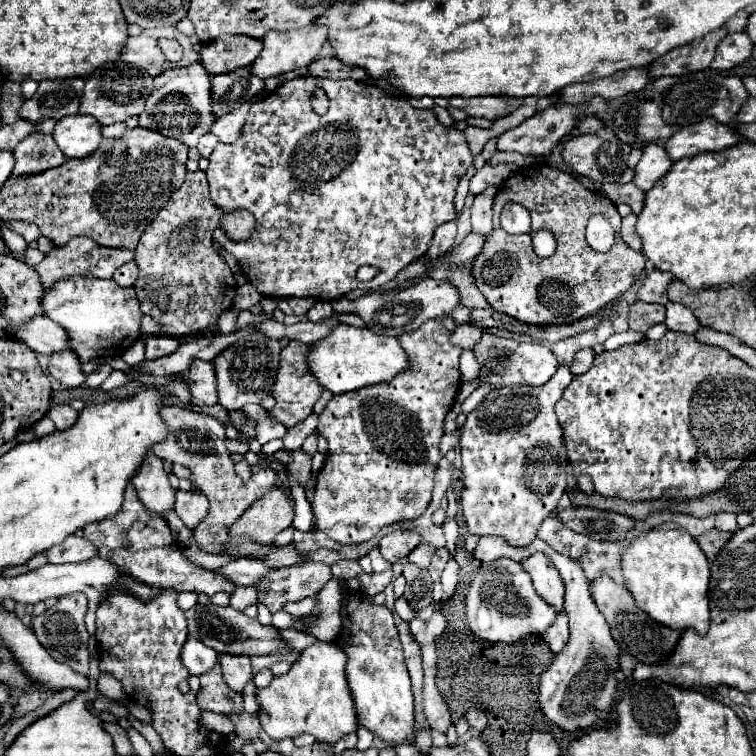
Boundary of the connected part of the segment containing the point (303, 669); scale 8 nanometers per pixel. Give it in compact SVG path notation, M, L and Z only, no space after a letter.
M318 641L316 645L312 645L300 653L298 661L292 663L288 675L274 677L274 681L266 689L258 689L258 703L262 705L258 711L258 717L260 717L264 731L272 739L286 739L286 737L310 733L316 737L316 741L326 741L326 743L334 743L342 735L356 733L358 719L356 719L354 699L352 699L352 693L348 687L348 677L346 677L346 657L348 655L344 655L344 651L338 645Z

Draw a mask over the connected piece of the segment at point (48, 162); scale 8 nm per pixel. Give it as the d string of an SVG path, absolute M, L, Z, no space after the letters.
M30 133L14 149L14 161L16 163L14 163L12 177L44 173L52 167L60 167L66 161L66 157L56 147L56 141L52 139L52 135Z

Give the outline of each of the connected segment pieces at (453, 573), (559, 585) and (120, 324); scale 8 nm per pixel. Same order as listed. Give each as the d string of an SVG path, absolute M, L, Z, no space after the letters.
M454 557L449 558L446 569L442 571L440 583L442 583L442 587L444 587L442 601L446 601L452 593L455 593L456 583L458 583L458 563L454 561Z
M534 553L528 559L522 559L520 565L534 581L534 589L544 601L562 611L564 605L564 583L554 567L554 563L544 553Z
M76 275L60 279L42 299L46 317L62 325L70 337L70 347L76 351L82 363L96 355L122 353L140 335L142 311L136 299L134 287L120 287L112 279L96 279L92 275Z

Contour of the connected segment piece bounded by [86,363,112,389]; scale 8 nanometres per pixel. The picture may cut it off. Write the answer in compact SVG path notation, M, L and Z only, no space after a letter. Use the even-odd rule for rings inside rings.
M100 365L96 371L92 371L90 375L88 375L88 379L86 379L86 385L88 387L92 387L92 389L96 389L96 387L100 387L102 383L104 383L104 379L110 375L110 371L112 371L112 367L110 365Z

